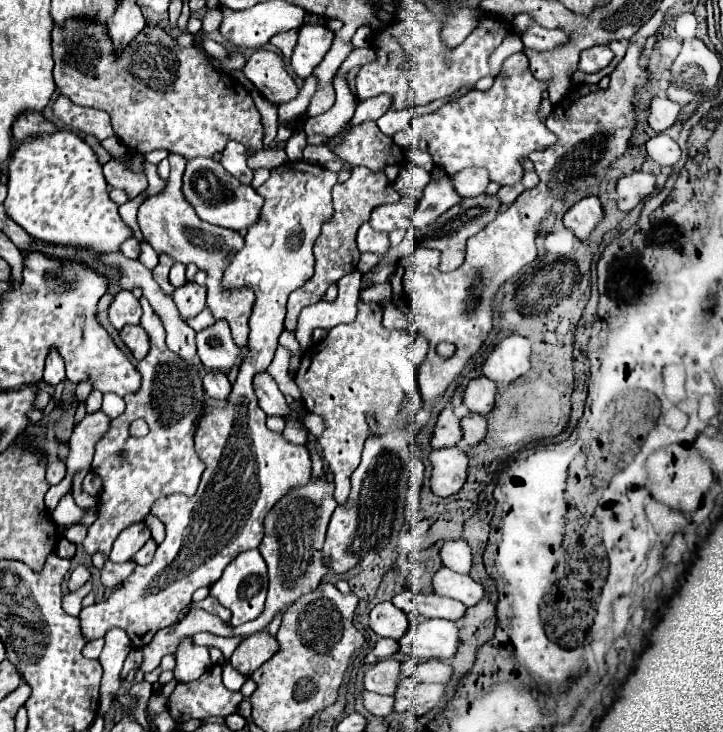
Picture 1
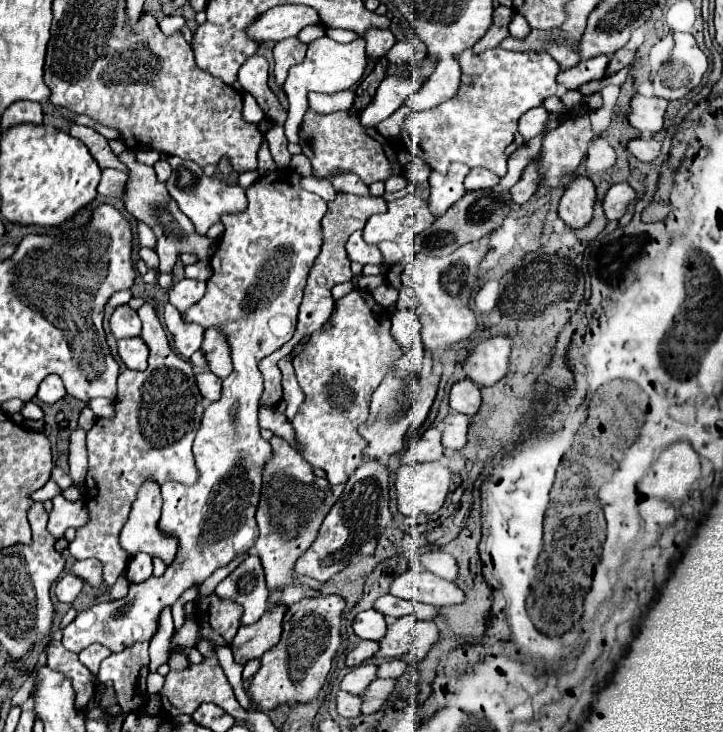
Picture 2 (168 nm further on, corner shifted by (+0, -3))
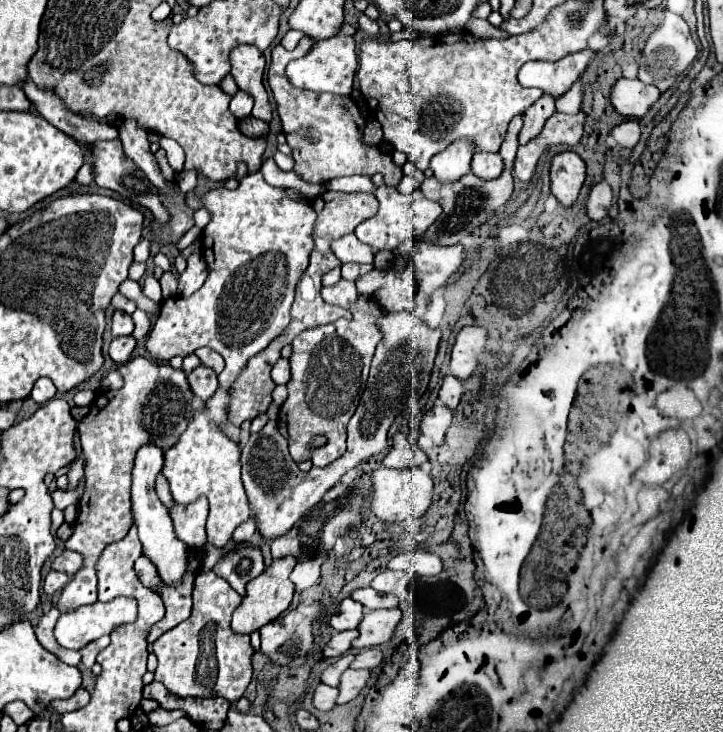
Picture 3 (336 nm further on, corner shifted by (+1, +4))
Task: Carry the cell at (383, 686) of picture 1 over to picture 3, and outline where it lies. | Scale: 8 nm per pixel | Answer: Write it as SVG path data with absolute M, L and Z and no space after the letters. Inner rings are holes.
M342 654L334 664L330 664L322 674L320 674L320 680L328 686L338 686L338 680L340 680L340 674L350 666L350 662L354 660L352 654Z

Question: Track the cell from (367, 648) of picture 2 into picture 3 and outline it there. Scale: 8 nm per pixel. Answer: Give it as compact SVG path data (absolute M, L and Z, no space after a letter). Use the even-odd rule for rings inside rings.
M342 630L342 632L332 632L332 638L328 640L328 644L324 646L322 654L326 658L338 658L342 656L346 650L350 650L352 640L358 636L356 630Z

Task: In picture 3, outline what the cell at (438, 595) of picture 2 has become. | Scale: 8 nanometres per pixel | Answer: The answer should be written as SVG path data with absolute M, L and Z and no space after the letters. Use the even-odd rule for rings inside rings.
M384 570L380 572L376 578L374 578L374 584L370 582L370 586L378 592L388 592L390 586L392 586L392 580L398 580L398 572L392 572L392 570Z

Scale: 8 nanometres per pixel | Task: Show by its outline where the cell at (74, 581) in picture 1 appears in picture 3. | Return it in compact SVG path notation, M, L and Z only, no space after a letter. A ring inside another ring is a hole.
M50 570L48 576L46 576L44 582L42 582L42 590L44 590L46 594L54 594L56 590L64 588L66 582L68 582L68 576L66 576L64 572L54 572L54 570Z

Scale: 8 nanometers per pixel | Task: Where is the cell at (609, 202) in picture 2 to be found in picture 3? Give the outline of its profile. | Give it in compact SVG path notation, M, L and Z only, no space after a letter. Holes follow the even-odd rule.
M598 182L592 186L586 202L586 214L590 220L602 220L608 214L608 208L612 204L612 190L606 182Z

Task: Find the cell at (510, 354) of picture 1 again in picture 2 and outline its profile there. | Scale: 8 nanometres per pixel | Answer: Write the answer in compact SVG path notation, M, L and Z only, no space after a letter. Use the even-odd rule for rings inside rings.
M491 337L481 341L465 361L465 373L481 387L495 385L509 371L513 341L509 337Z

